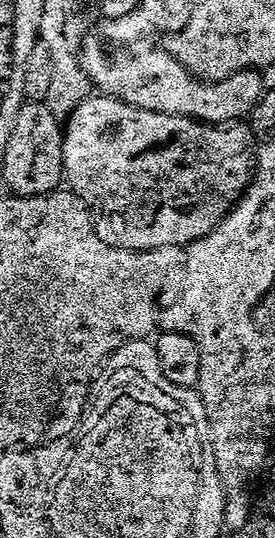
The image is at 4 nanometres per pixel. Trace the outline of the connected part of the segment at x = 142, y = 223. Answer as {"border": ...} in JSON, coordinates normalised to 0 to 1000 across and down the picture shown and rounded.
{"border":[[[331,177],[280,199],[229,234],[233,242],[233,327],[240,344],[273,359],[345,401],[371,401],[345,413],[345,435],[400,459],[480,467],[618,463],[680,459],[775,433],[800,413],[844,392],[844,383],[902,355],[924,320],[924,249],[898,230],[829,232],[811,240],[800,229],[745,229],[709,217],[651,217],[615,210],[578,210],[542,203],[509,203],[495,195],[465,195],[422,180]]]}

